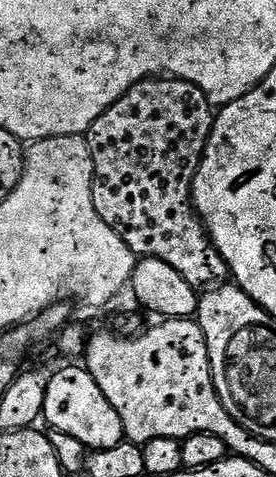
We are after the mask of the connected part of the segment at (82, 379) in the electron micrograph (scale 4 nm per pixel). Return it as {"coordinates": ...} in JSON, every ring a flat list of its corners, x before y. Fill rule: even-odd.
{"coordinates":[[68,365,49,376,43,420,48,421,49,430,79,439,90,451,118,447,126,440,118,411,114,411,110,399,102,395,102,387,94,383,94,375,81,366,79,369,76,365]]}

